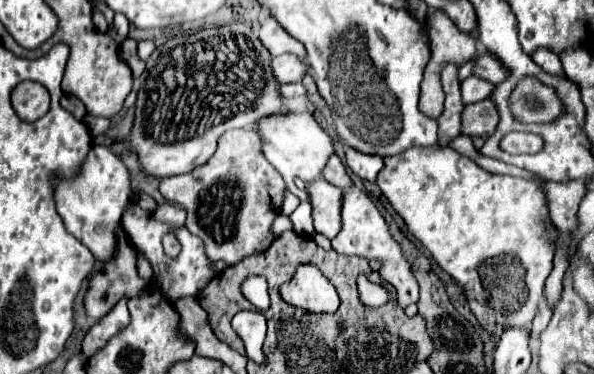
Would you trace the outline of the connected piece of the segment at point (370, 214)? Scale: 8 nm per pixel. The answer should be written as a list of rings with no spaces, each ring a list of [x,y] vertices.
[[[357,187],[345,189],[343,191],[343,213],[341,213],[341,217],[343,217],[341,219],[343,229],[331,241],[333,249],[337,253],[343,253],[343,255],[359,255],[359,257],[365,257],[365,259],[383,261],[383,267],[381,267],[379,273],[381,273],[383,279],[389,281],[389,285],[393,285],[397,289],[397,303],[405,309],[407,305],[417,301],[419,299],[419,283],[413,275],[411,263],[405,259],[405,255],[401,251],[401,245],[389,233],[389,225],[383,219],[383,215],[379,213],[379,209],[375,207],[375,203],[371,201],[371,197],[365,191],[357,189]]]

